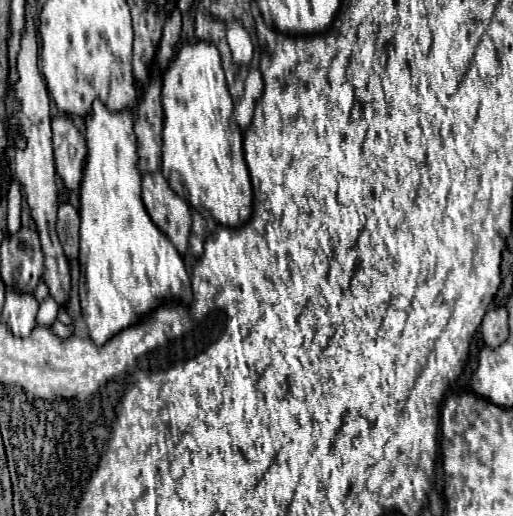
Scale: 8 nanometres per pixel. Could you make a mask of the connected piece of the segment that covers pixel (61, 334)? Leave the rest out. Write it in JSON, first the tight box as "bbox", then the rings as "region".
{"bbox":[52,320,76,338],"region":[[[56,320],[56,322],[52,324],[52,332],[54,332],[58,338],[70,338],[70,336],[74,334],[74,330],[76,330],[74,324],[62,324],[60,320]]]}

